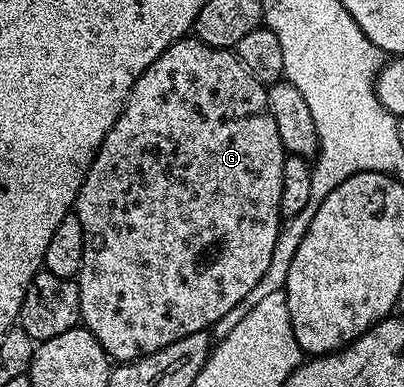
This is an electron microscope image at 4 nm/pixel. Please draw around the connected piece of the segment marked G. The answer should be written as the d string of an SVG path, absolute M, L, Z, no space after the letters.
M185 36L181 38L180 41L175 42L173 46L168 46L166 52L162 52L162 56L158 56L158 60L154 60L154 64L150 64L150 68L146 68L146 72L142 72L142 76L138 76L134 88L128 93L127 100L124 101L124 110L118 116L114 128L110 128L106 140L102 140L100 150L96 153L94 160L90 164L88 175L82 184L82 188L78 192L76 205L74 207L74 212L78 216L78 220L84 229L84 255L82 256L82 268L78 275L82 325L85 330L89 330L89 332L96 337L98 344L102 344L102 348L107 352L109 359L115 360L120 364L135 362L137 358L145 358L146 355L158 352L162 348L166 348L170 344L174 344L194 332L202 332L203 330L212 328L215 322L222 321L223 318L267 276L268 269L272 266L272 257L276 254L276 241L280 238L280 222L282 223L282 215L280 213L280 201L282 200L282 164L284 163L285 157L286 151L282 140L278 136L278 124L274 124L274 116L270 116L270 104L268 103L268 92L265 83L259 82L259 80L242 65L239 58L236 57L231 49L219 50L216 46L207 46L205 42L200 41L200 39L195 36Z

